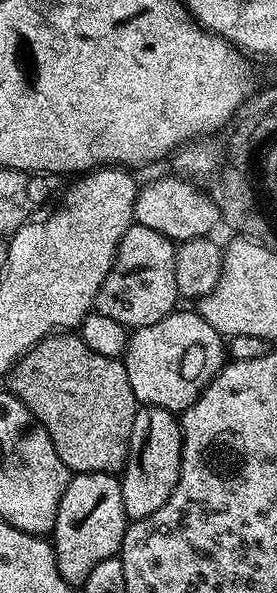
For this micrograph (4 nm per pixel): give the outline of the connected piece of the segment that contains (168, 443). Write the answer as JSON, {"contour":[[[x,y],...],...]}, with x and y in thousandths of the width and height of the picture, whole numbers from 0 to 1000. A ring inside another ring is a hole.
{"contour":[[[549,685],[498,686],[487,712],[473,718],[466,771],[433,804],[444,833],[444,860],[469,879],[513,877],[603,840],[646,813],[653,798],[653,712],[628,696]]]}

